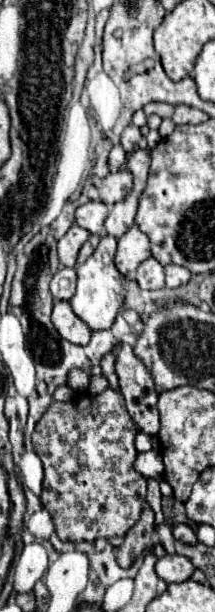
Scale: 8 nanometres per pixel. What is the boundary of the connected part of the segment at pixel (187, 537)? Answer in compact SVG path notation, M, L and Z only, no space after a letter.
M174 525L174 527L172 527L172 533L174 533L176 539L180 539L180 541L186 543L186 545L196 545L196 543L198 543L194 531L192 531L188 525Z

